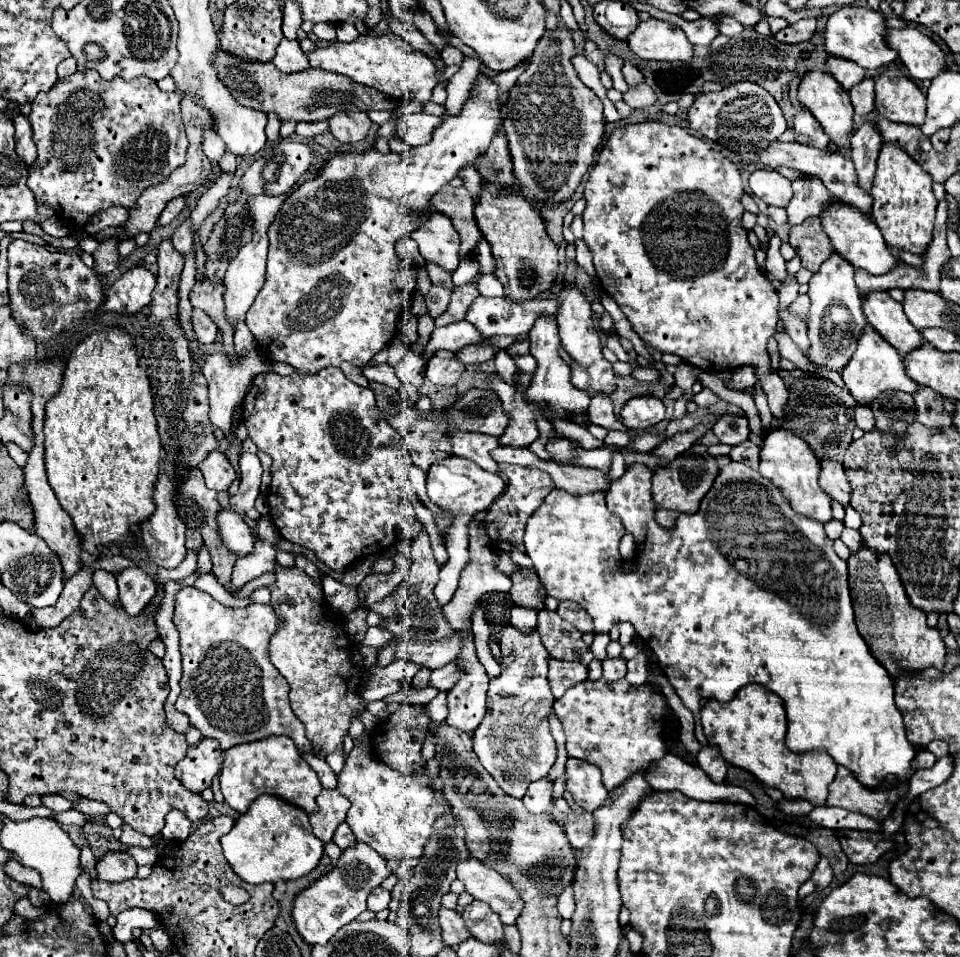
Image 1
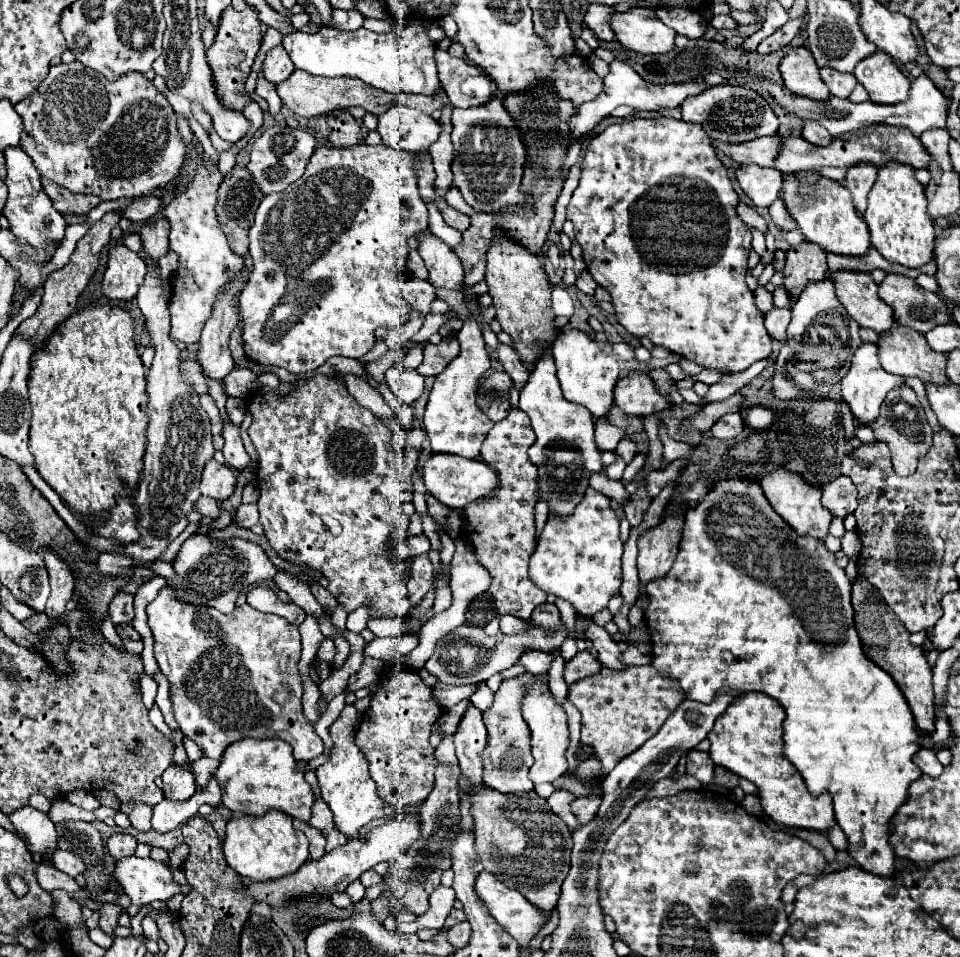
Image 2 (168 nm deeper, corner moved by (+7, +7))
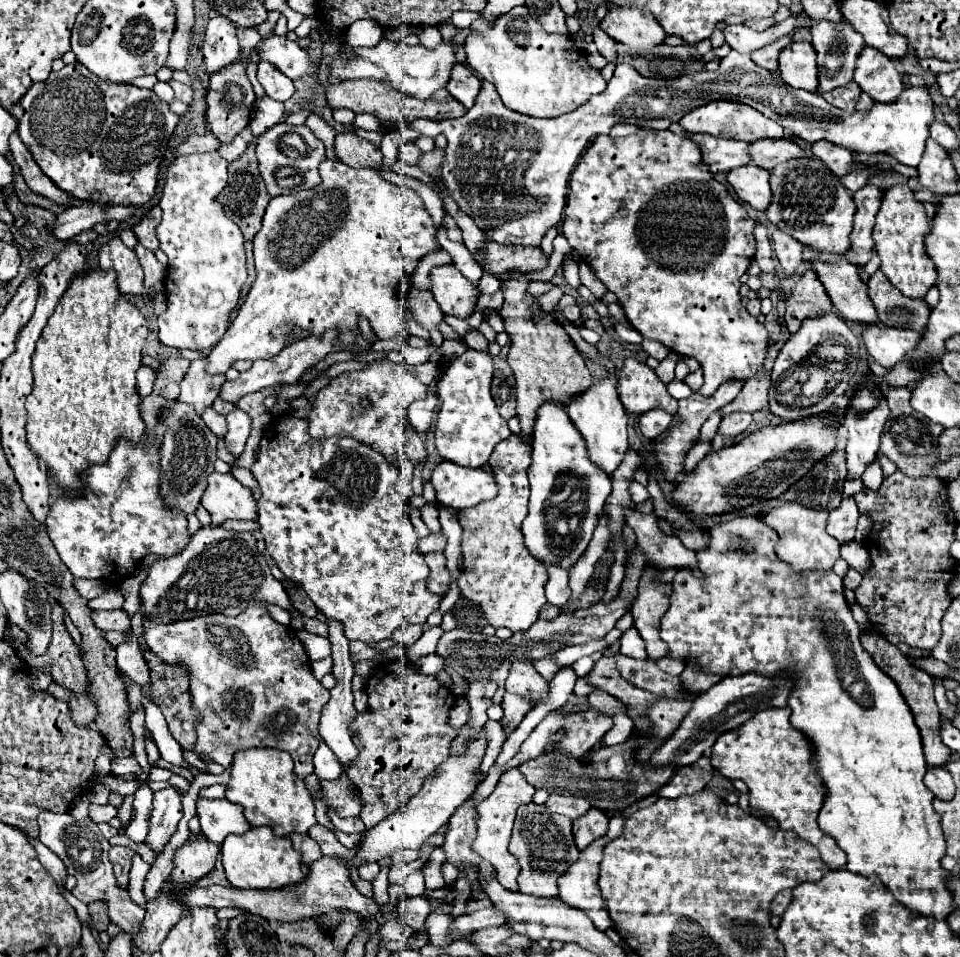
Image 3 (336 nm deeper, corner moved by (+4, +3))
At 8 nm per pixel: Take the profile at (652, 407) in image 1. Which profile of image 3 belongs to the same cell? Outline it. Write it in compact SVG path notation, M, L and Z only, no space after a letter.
M627 359L619 375L619 397L629 413L641 415L651 409L663 409L669 415L677 413L677 399L673 399L665 383L637 359Z

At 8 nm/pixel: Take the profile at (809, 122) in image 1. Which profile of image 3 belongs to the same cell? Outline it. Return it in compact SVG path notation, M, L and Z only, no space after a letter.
M817 141L815 145L811 145L811 151L815 157L819 157L835 175L845 175L849 173L849 165L853 161L853 153L839 147L839 145L831 145L831 141Z

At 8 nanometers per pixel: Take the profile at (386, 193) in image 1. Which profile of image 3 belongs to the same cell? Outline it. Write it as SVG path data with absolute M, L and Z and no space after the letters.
M323 159L323 163L319 165L319 173L321 173L321 183L315 187L315 189L303 189L299 193L289 193L289 195L281 195L281 197L273 197L265 209L265 215L263 215L263 227L261 231L255 235L253 239L253 253L255 253L255 269L257 269L257 279L255 283L251 285L249 289L249 295L243 303L243 307L239 309L233 325L229 327L229 331L225 333L225 337L213 347L213 351L209 353L209 373L225 373L233 361L237 359L251 359L251 361L257 361L257 359L269 359L269 357L277 357L277 353L281 349L285 349L287 345L291 345L291 337L293 337L293 329L295 327L301 327L303 331L307 331L309 335L321 335L321 333L327 333L331 329L337 329L339 335L335 339L335 345L341 347L341 349L349 349L353 345L357 345L357 335L359 335L359 315L365 317L373 331L377 333L379 339L395 339L395 337L401 337L401 335L407 335L405 327L403 327L403 311L401 311L401 305L399 305L399 297L395 295L399 283L409 277L415 267L417 267L417 261L431 253L435 249L435 227L433 227L433 219L431 215L427 213L425 205L423 205L423 199L419 199L419 195L415 193L415 190L409 189L409 187L401 187L401 185L395 185L387 179L383 179L381 175L381 169L371 169L371 167L365 167L365 169L355 169L355 167L349 167L345 165L343 161L339 159Z

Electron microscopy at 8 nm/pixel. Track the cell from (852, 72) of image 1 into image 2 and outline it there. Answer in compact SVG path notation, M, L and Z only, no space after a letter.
M820 69L822 81L828 85L830 95L848 97L856 87L856 77L852 73L836 73L832 69Z

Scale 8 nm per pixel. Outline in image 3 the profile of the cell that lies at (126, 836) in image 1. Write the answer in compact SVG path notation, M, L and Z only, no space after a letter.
M111 847L109 849L109 859L113 863L113 869L115 869L115 879L117 879L117 885L121 889L127 889L129 885L129 869L131 869L131 857L133 857L133 849L131 847Z

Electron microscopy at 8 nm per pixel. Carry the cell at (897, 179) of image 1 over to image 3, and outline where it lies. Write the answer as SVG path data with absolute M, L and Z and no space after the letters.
M895 185L883 193L881 207L875 217L873 243L881 259L881 271L907 297L923 299L927 289L937 283L935 265L925 251L925 235L929 231L931 221L927 219L925 207L915 199L915 193L907 185Z

